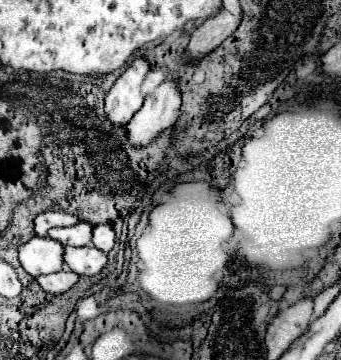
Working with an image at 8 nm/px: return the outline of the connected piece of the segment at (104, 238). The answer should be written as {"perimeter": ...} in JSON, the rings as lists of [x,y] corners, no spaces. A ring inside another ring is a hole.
{"perimeter":[[[107,224],[105,226],[95,226],[95,230],[93,230],[93,244],[99,250],[109,252],[113,248],[113,244],[115,244],[115,232],[113,232],[113,228],[107,226]]]}

